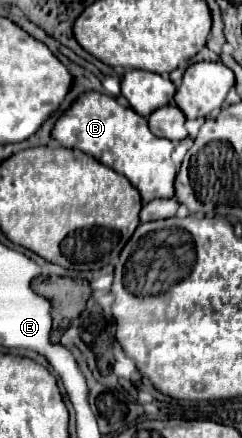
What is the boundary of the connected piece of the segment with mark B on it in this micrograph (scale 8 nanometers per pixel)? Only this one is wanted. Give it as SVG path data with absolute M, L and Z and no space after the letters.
M88 92L80 96L70 110L66 110L54 130L52 136L68 148L82 150L102 164L110 166L112 170L124 174L134 188L140 190L142 200L154 198L168 198L174 196L174 180L176 180L176 166L172 162L174 144L170 140L158 138L148 130L148 122L144 116L134 112L130 106L120 104L116 98L106 94Z

